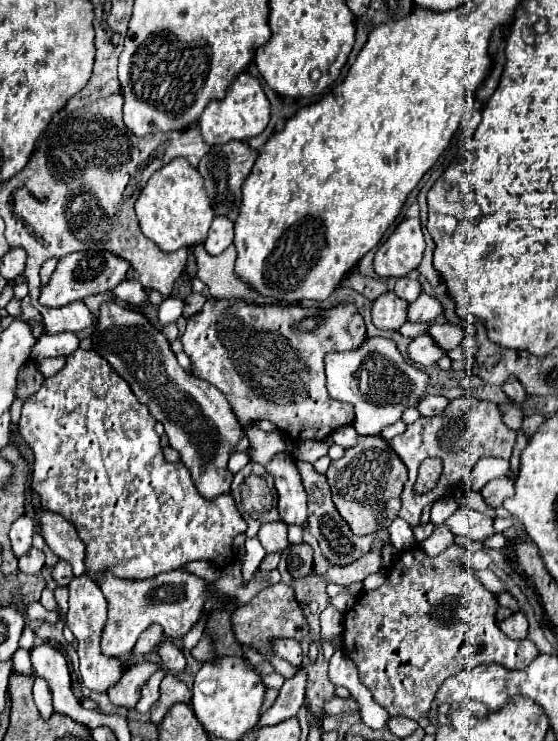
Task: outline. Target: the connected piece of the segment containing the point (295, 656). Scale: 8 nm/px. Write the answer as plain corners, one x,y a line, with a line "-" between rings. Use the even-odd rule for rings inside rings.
293,639
271,640
271,652
273,656
279,656
294,666
300,665
303,660
300,643

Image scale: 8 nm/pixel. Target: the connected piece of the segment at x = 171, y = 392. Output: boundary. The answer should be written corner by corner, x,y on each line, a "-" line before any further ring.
119,302
101,304
91,342
91,350
107,358
117,374
131,384
137,400
145,404
159,422
163,422
169,444
181,454
181,460
189,468
199,494
207,500
227,494
233,482
227,462
233,454
233,446
243,436
243,426
239,426
221,390
187,374
177,364
169,340
157,328
153,328
141,312

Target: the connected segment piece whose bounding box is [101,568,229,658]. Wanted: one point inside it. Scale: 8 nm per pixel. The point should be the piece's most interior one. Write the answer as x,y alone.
176,600

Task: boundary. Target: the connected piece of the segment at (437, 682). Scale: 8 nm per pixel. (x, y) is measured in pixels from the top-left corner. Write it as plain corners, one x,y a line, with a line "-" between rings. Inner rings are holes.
453,542
445,552
431,558
421,546
413,546
399,552
397,556
399,558
395,560
395,564
391,564
387,570
387,580
383,572
368,576
363,584
369,592
365,592
343,616
345,656
349,656
357,664
361,684
369,688
373,700
391,716
403,716
419,722
419,718
429,712
443,680
461,672
461,668
475,668
477,664
497,662
507,668
521,670
527,668
539,654
537,646
531,640
511,640
501,632
495,618
499,608
495,594
491,594
479,582
475,572
461,562
471,560
467,548

